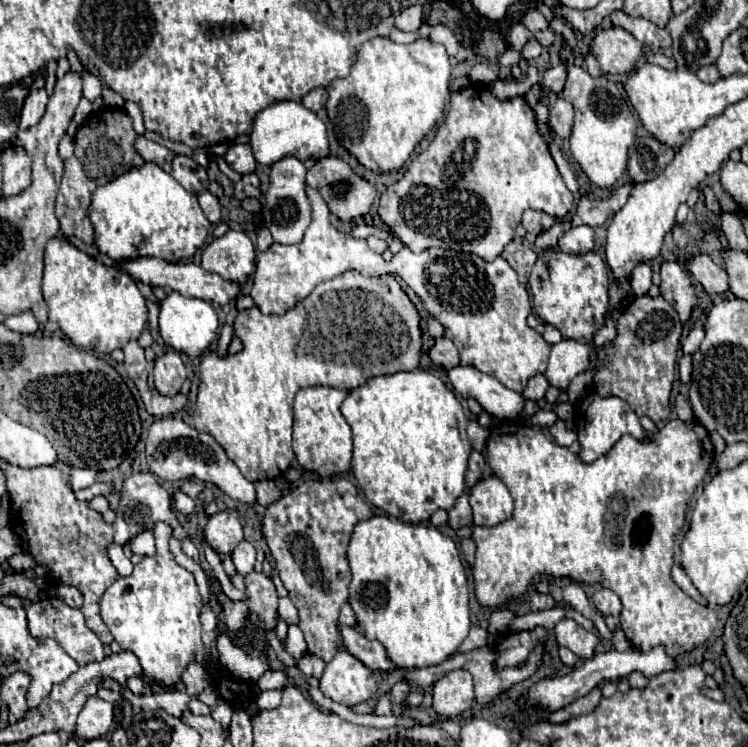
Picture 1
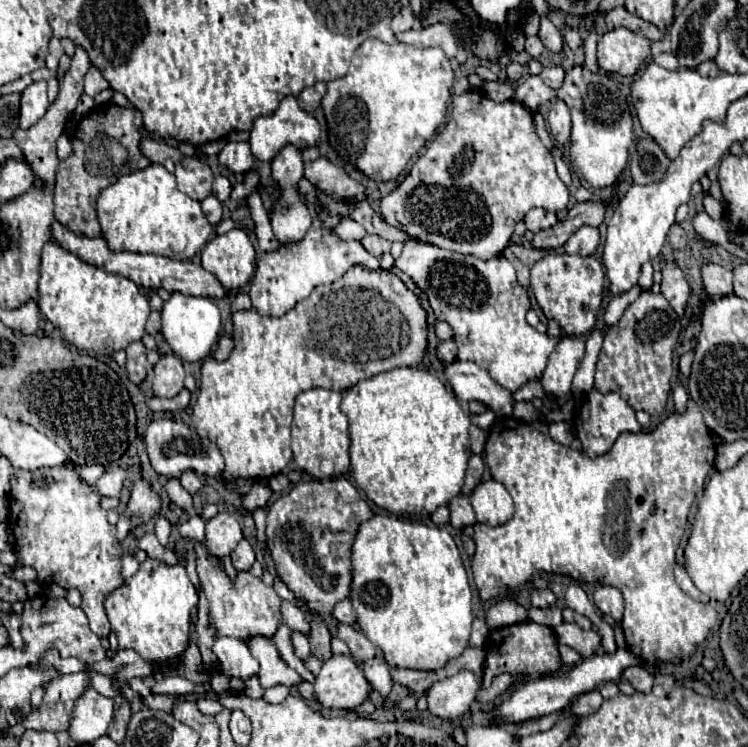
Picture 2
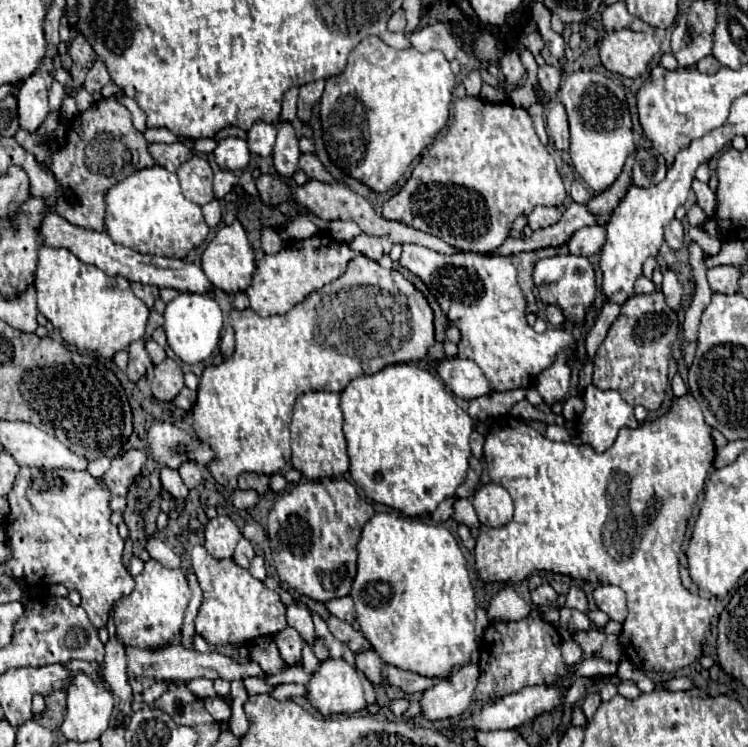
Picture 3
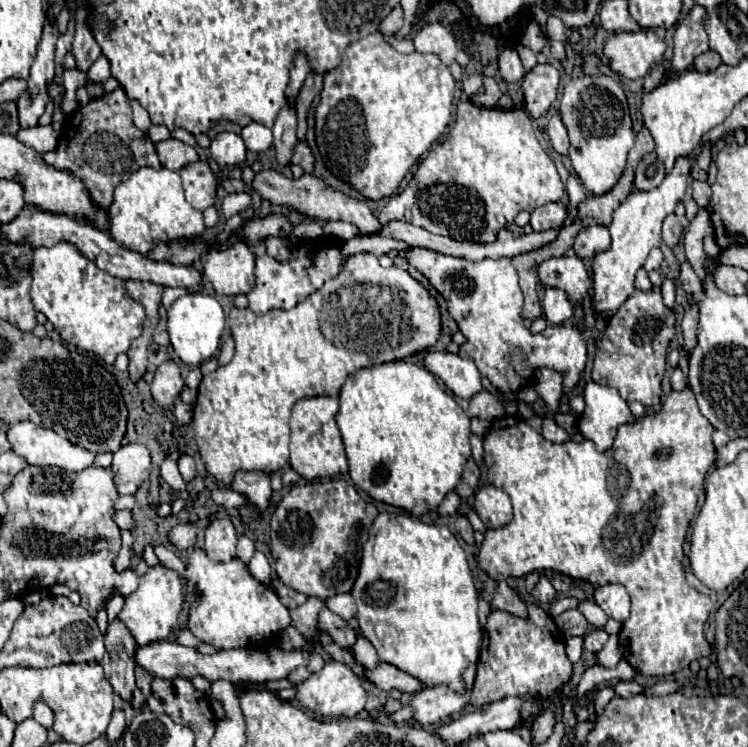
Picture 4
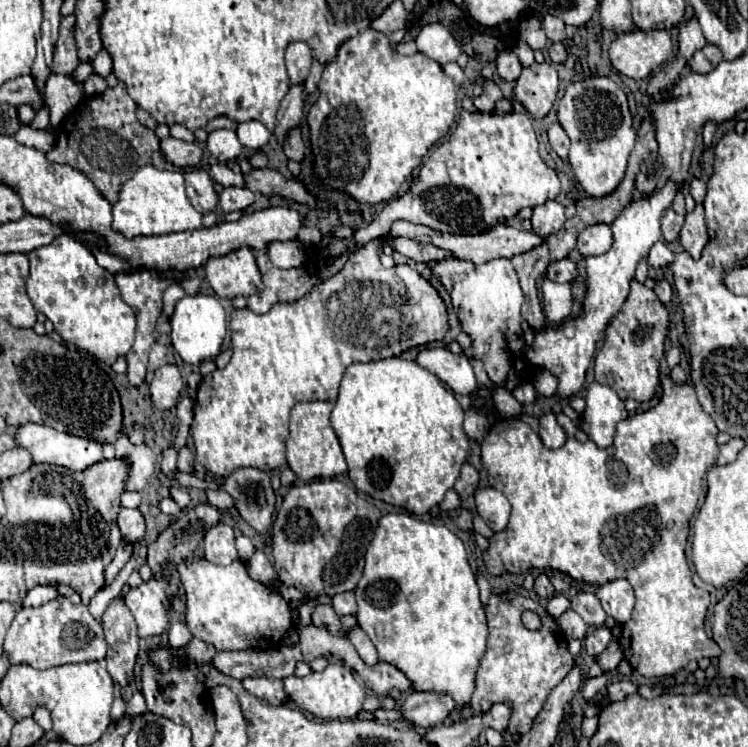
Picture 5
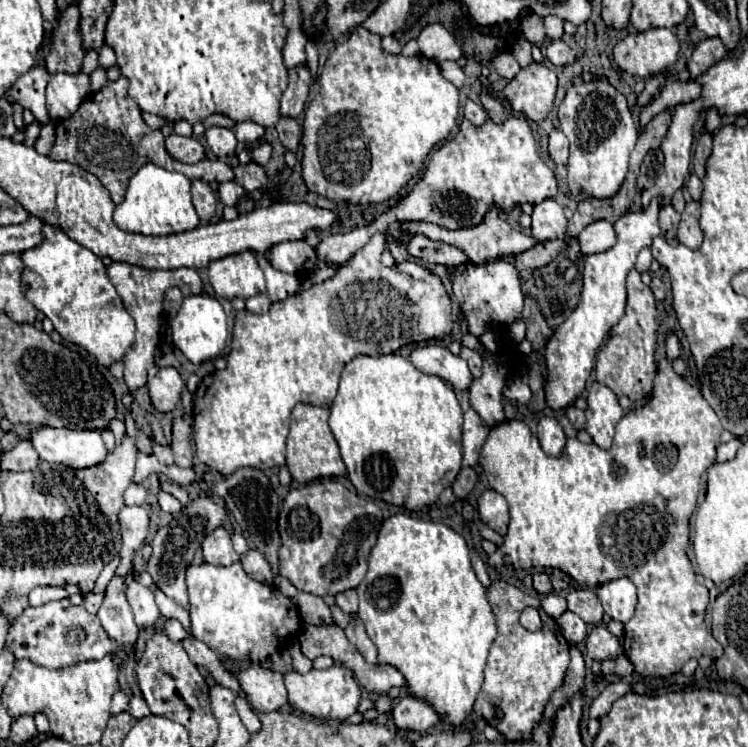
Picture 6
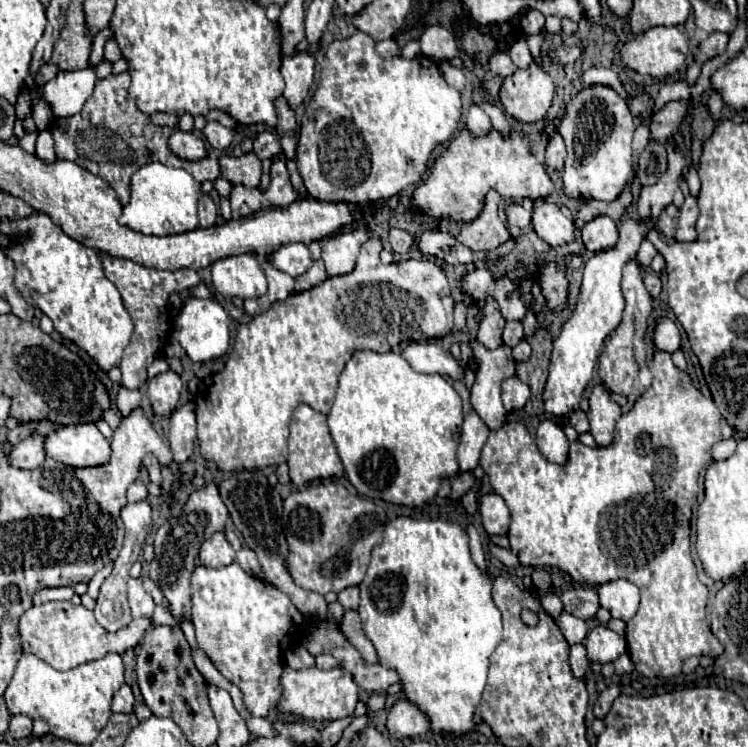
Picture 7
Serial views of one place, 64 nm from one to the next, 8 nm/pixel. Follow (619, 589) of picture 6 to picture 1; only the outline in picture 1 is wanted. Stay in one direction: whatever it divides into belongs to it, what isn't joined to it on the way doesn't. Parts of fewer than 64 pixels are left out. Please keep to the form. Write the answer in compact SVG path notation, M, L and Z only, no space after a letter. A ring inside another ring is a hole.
M600 588L600 590L592 596L592 600L594 600L596 608L598 608L604 616L608 616L608 614L618 616L618 614L620 614L620 610L622 610L620 598L618 598L612 590L608 590L608 588Z

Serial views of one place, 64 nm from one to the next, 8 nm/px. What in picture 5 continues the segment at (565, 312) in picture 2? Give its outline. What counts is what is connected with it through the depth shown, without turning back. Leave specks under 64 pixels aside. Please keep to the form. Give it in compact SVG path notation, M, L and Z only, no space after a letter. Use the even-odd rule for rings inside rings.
M562 258L558 262L552 262L546 268L546 278L554 282L574 282L576 278L576 264L570 258Z

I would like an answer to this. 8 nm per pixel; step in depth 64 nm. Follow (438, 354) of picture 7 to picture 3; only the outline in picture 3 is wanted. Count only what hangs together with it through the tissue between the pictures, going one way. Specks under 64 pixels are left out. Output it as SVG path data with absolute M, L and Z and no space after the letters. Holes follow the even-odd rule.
M458 356L442 358L436 362L436 370L444 384L464 400L472 400L490 392L486 376L472 360L462 360Z

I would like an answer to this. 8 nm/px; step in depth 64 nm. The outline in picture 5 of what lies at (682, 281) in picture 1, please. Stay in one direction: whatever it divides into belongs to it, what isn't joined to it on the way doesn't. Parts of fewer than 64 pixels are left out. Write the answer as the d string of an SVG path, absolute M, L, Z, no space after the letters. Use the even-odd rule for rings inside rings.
M662 278L662 280L656 280L656 286L654 286L654 292L658 296L658 300L662 304L668 304L670 298L672 298L672 286Z

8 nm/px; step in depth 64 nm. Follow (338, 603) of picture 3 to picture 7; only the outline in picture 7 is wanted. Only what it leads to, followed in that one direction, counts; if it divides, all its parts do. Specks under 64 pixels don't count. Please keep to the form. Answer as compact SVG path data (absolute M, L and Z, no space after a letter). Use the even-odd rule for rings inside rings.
M352 586L352 588L344 588L340 594L338 594L338 602L344 606L344 608L350 608L350 610L356 610L358 604L360 604L360 596L358 596L358 586Z

